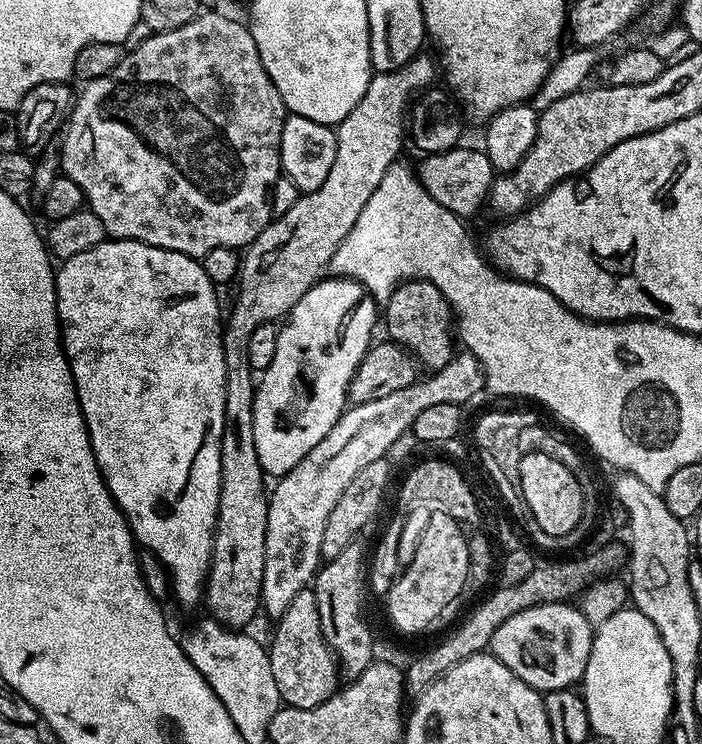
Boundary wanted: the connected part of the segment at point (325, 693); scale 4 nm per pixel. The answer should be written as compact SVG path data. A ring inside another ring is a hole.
M311 587L294 597L286 614L275 621L272 644L267 645L270 670L274 670L274 682L278 686L281 701L290 708L322 706L326 698L338 691L342 680L336 655L330 650L322 634L322 618L318 618L318 598Z

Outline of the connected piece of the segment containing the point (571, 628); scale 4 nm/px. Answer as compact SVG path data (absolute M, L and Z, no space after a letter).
M575 603L539 604L530 606L530 610L518 610L518 614L506 618L506 622L494 630L490 652L514 670L522 682L543 694L572 688L583 681L593 635L593 624Z

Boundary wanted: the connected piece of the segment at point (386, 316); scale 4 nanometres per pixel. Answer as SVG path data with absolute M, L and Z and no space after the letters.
M406 280L382 308L382 324L388 327L393 341L411 352L417 365L424 370L435 370L451 362L454 349L454 313L452 305L428 280Z

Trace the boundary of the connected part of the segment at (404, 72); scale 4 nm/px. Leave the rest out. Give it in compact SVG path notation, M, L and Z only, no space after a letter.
M417 54L413 60L406 62L406 66L402 66L398 70L378 72L373 75L361 101L354 106L350 114L347 114L339 124L335 125L336 153L334 154L334 166L330 166L330 174L326 178L326 182L322 182L322 186L318 186L318 190L300 194L297 201L294 202L294 206L290 207L290 210L269 220L268 225L262 230L262 234L258 234L258 238L254 238L254 242L248 245L246 251L243 253L240 262L240 275L238 277L240 289L236 292L236 301L232 304L232 313L229 316L227 313L226 323L222 328L224 334L224 357L226 358L226 414L224 415L224 433L220 439L220 501L218 502L216 533L214 534L214 542L212 543L212 557L208 563L208 579L204 585L203 594L203 599L206 601L206 604L208 600L208 608L212 611L209 612L211 619L218 621L220 624L224 624L227 628L235 628L237 630L247 629L249 627L247 624L255 618L256 612L258 616L258 613L261 611L260 595L262 594L262 566L264 565L264 547L266 546L266 514L268 513L269 493L266 491L266 488L264 492L266 474L258 462L258 450L256 449L256 439L254 438L254 414L252 411L254 410L257 381L254 379L254 373L248 361L250 334L254 334L254 330L258 330L258 326L262 326L263 324L283 321L288 313L291 312L292 307L302 298L302 294L306 294L306 290L313 288L316 281L325 275L326 269L331 265L332 259L334 258L334 250L338 250L342 238L346 238L346 234L350 234L350 226L354 226L354 222L358 222L358 214L362 214L362 206L366 206L366 202L370 202L370 194L374 194L374 190L378 190L378 185L382 183L382 178L386 178L386 170L390 170L390 166L401 159L400 147L406 144L406 117L410 111L410 101L417 94L423 93L425 90L433 87L437 83L436 76L438 80L437 61L433 57L431 60L430 57L424 55Z

